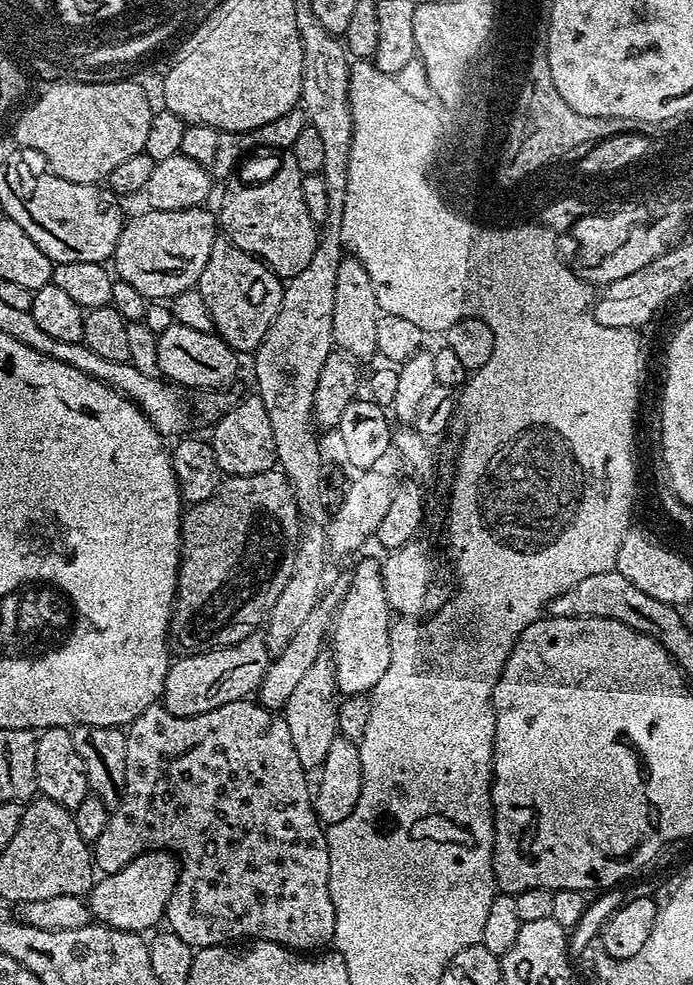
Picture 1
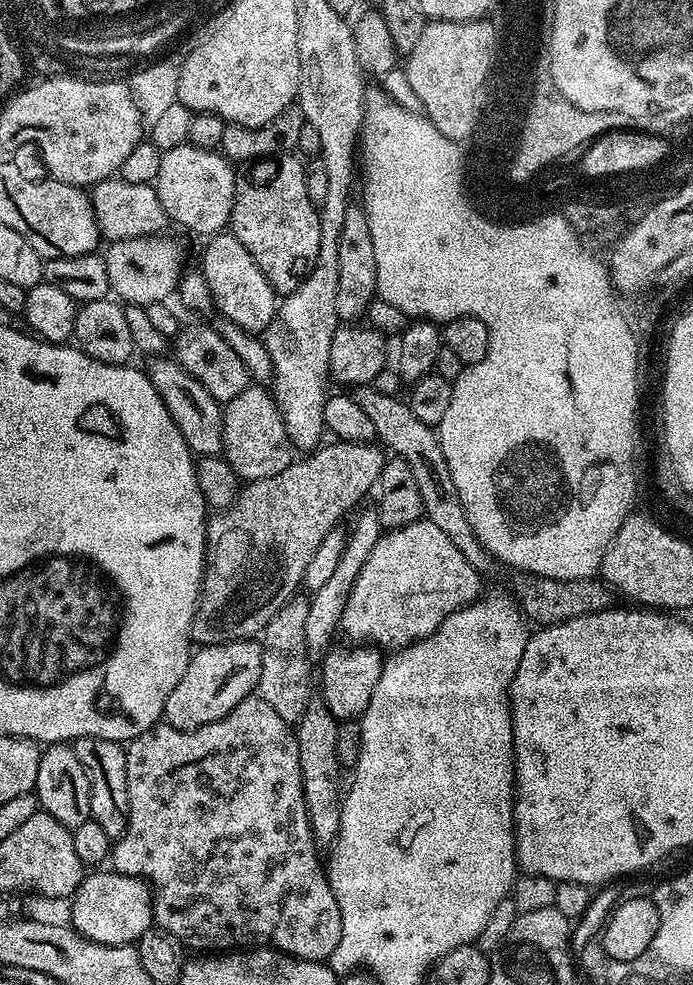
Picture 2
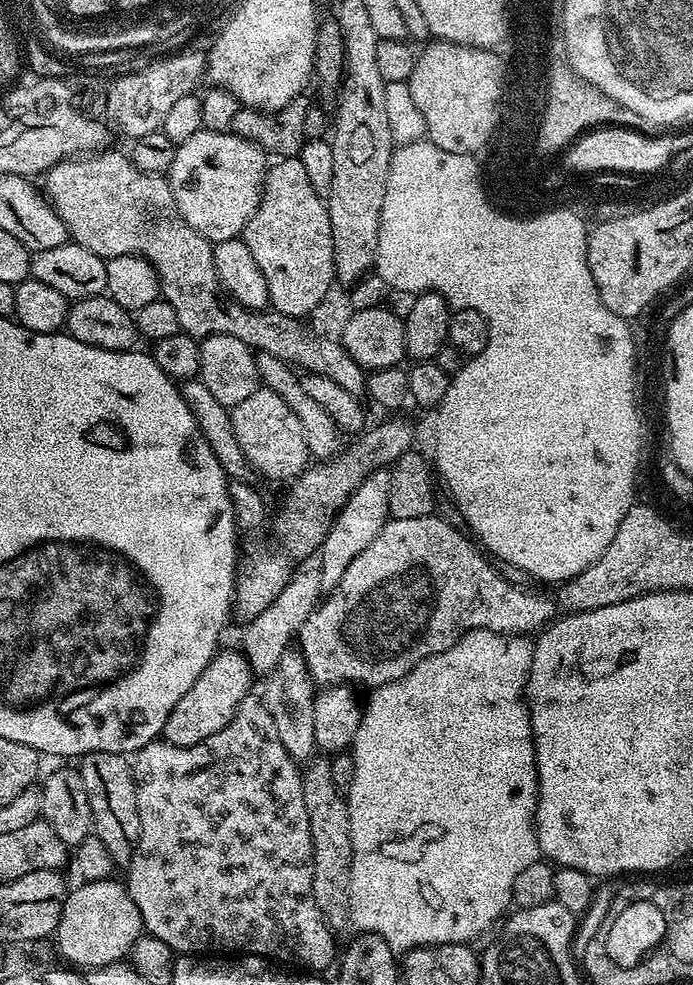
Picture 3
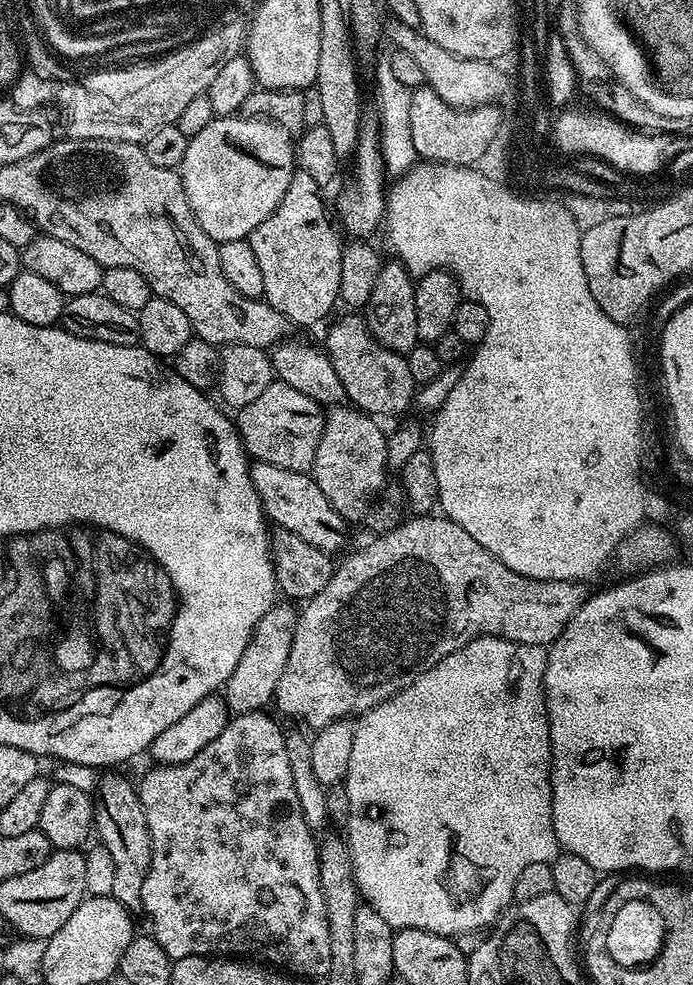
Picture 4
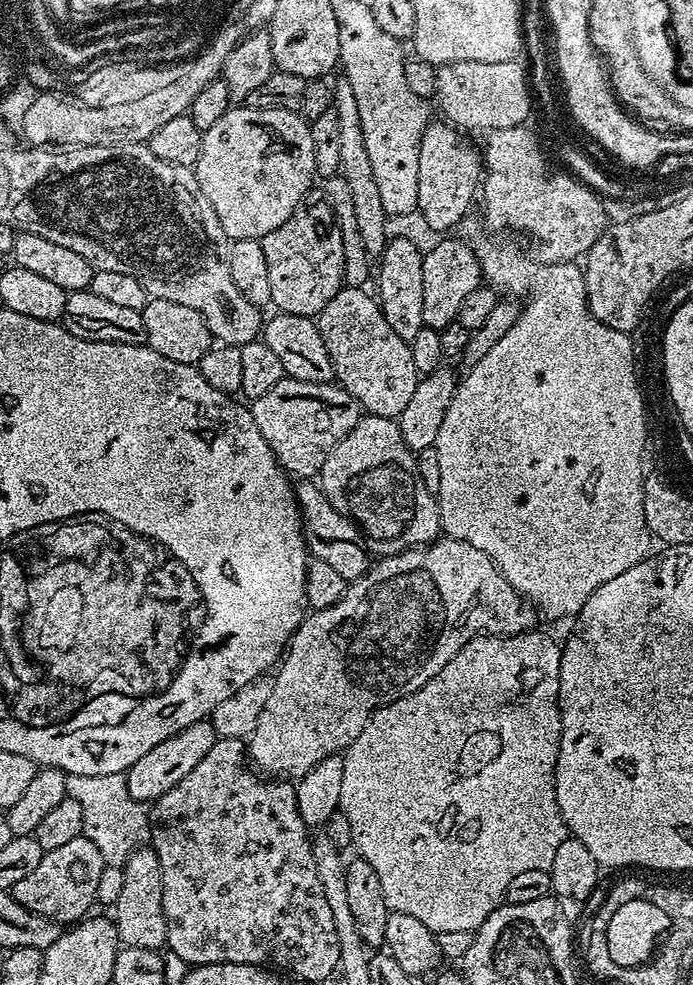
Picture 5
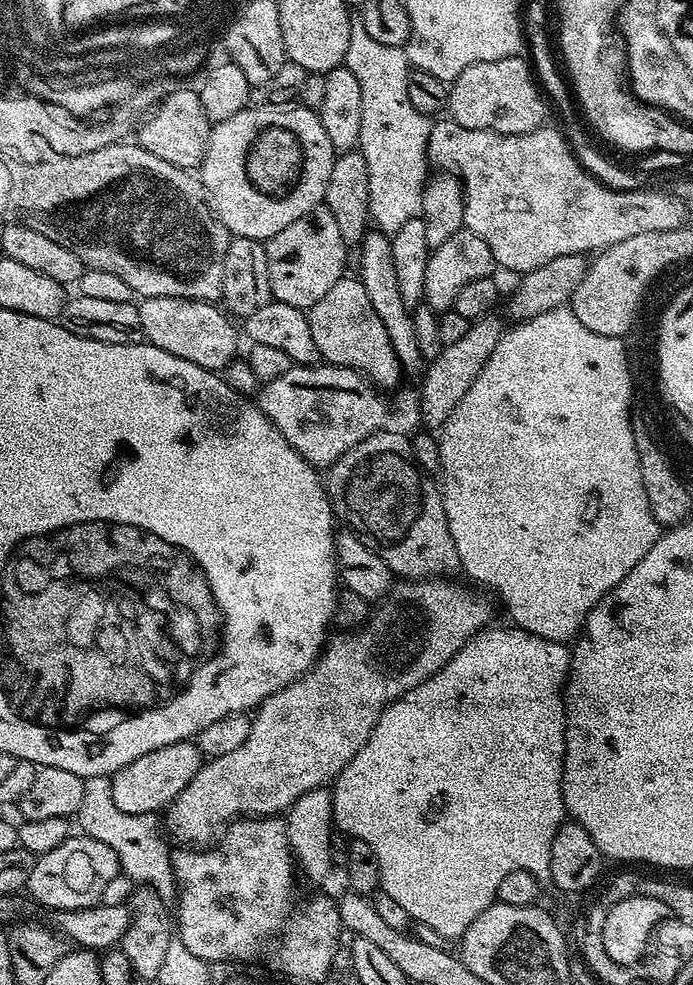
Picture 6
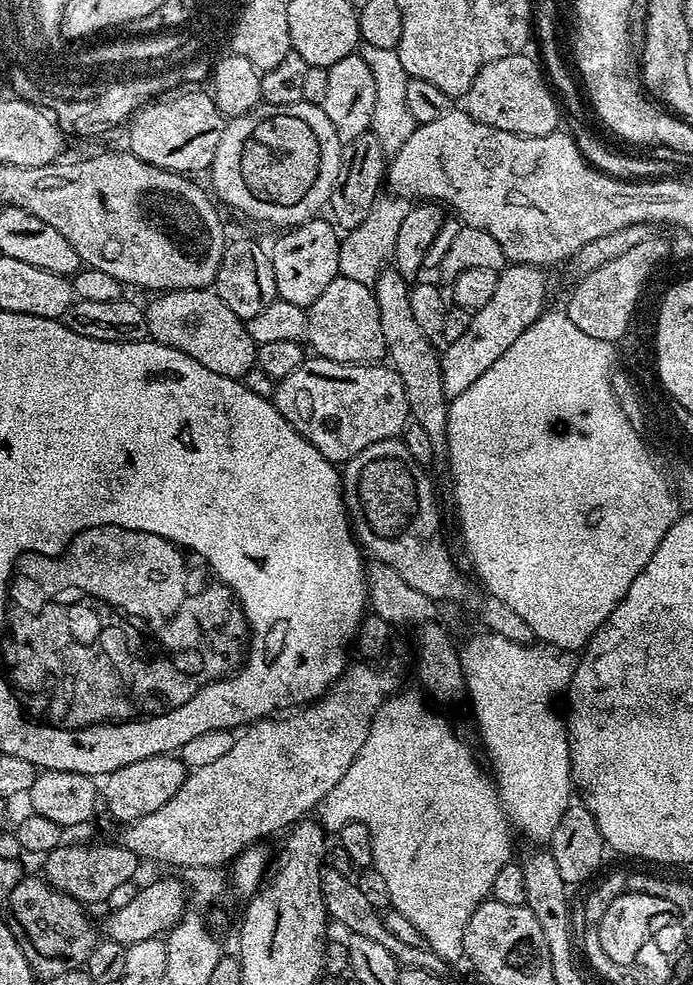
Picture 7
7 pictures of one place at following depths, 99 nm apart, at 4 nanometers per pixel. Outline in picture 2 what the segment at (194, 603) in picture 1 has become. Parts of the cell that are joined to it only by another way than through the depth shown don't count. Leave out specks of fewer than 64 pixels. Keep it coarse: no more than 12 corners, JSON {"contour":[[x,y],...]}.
{"contour":[[336,440],[209,519],[197,645],[263,633],[372,487]]}

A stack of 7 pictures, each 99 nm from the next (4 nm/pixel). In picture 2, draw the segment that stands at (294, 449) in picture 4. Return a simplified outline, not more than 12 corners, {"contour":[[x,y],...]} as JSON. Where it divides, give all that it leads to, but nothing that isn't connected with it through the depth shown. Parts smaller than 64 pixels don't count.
{"contour":[[267,387],[223,405],[223,459],[241,481],[294,463]]}

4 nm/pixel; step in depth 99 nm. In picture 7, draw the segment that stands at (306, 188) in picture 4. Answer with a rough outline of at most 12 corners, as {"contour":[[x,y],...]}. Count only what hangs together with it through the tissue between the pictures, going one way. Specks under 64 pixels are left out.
{"contour":[[313,218],[270,248],[277,297],[305,310],[340,275],[341,237]]}

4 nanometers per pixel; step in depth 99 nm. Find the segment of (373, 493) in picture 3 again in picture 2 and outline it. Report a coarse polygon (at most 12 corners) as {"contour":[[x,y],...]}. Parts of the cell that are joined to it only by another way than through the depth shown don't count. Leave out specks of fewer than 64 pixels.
{"contour":[[375,509],[349,527],[332,577],[311,595],[309,653],[339,631],[350,590],[382,535]]}

